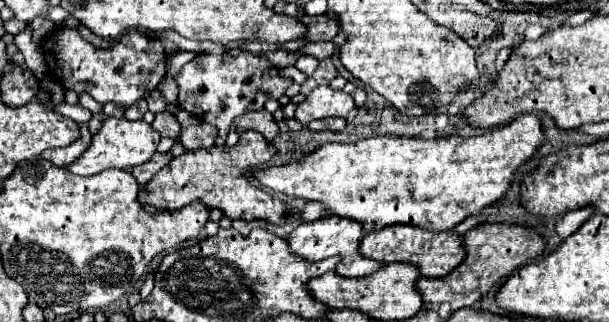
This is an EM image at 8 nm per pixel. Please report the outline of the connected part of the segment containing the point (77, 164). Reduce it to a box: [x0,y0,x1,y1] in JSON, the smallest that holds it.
[69,117,161,175]

